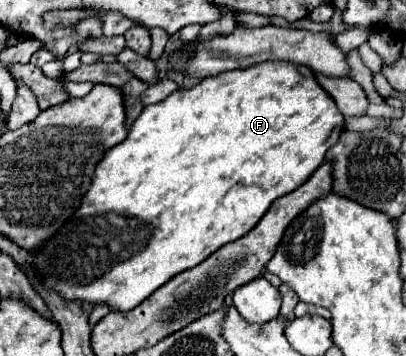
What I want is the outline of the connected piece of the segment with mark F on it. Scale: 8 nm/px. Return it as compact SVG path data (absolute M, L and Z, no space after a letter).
M264 62L252 68L246 68L246 70L222 72L218 76L204 78L190 90L180 88L172 92L166 100L146 106L142 114L134 120L132 128L128 130L128 138L116 144L114 148L110 148L100 158L94 170L94 176L92 176L92 184L88 192L84 194L80 208L72 214L72 218L66 220L62 228L56 230L52 238L48 238L48 242L44 242L38 250L30 252L34 274L42 278L44 288L58 292L60 298L66 302L78 300L78 302L88 302L88 304L106 304L110 310L128 312L136 308L142 300L146 300L162 284L166 284L170 278L180 274L182 270L194 268L196 264L206 260L212 252L216 252L220 246L248 234L276 198L294 192L298 186L302 186L310 178L310 174L324 162L326 152L336 144L342 128L344 128L344 116L336 110L336 104L332 102L332 98L316 82L316 76L310 70L302 74L298 66L288 64L288 62Z

